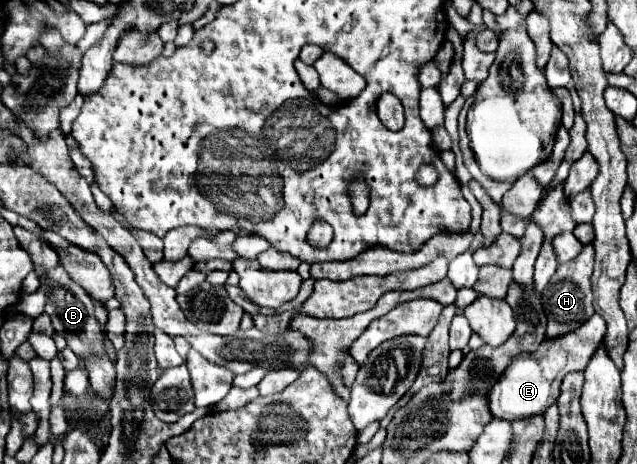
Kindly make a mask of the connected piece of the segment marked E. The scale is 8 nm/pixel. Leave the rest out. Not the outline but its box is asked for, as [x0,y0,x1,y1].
[490,314,606,422]

